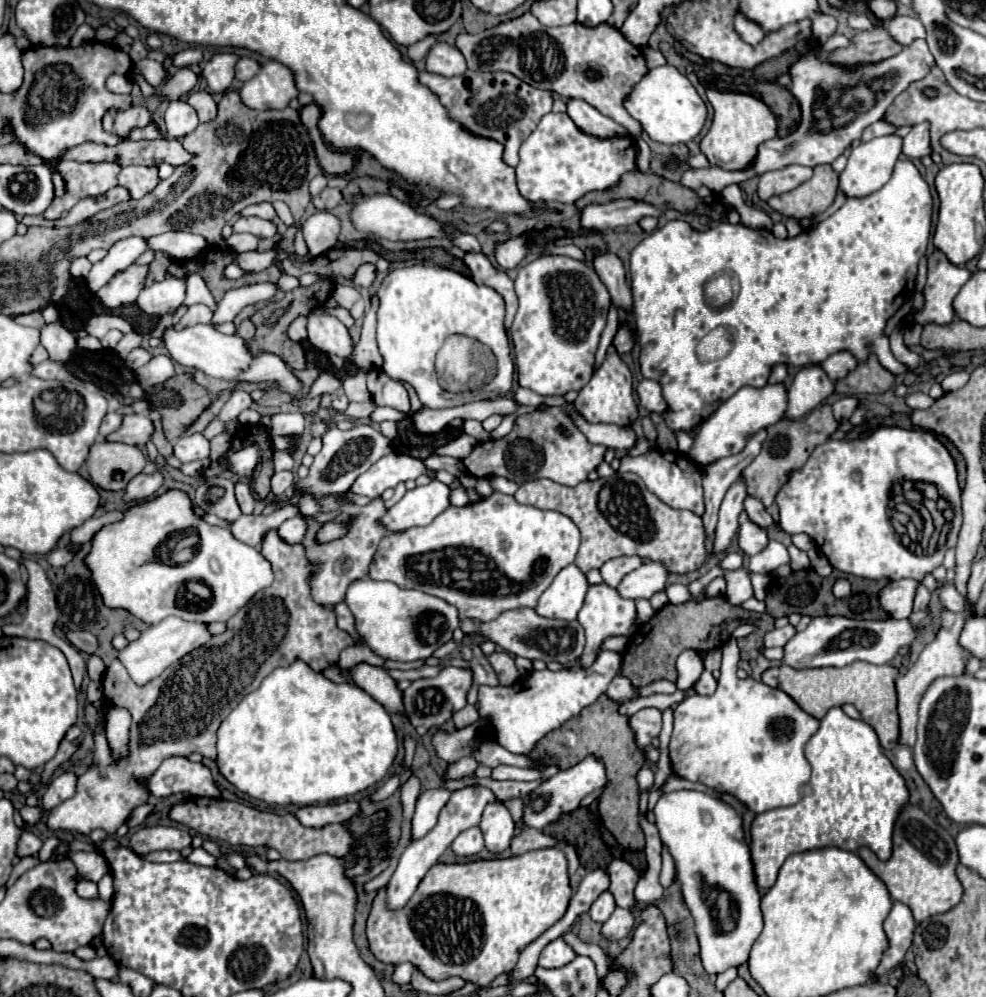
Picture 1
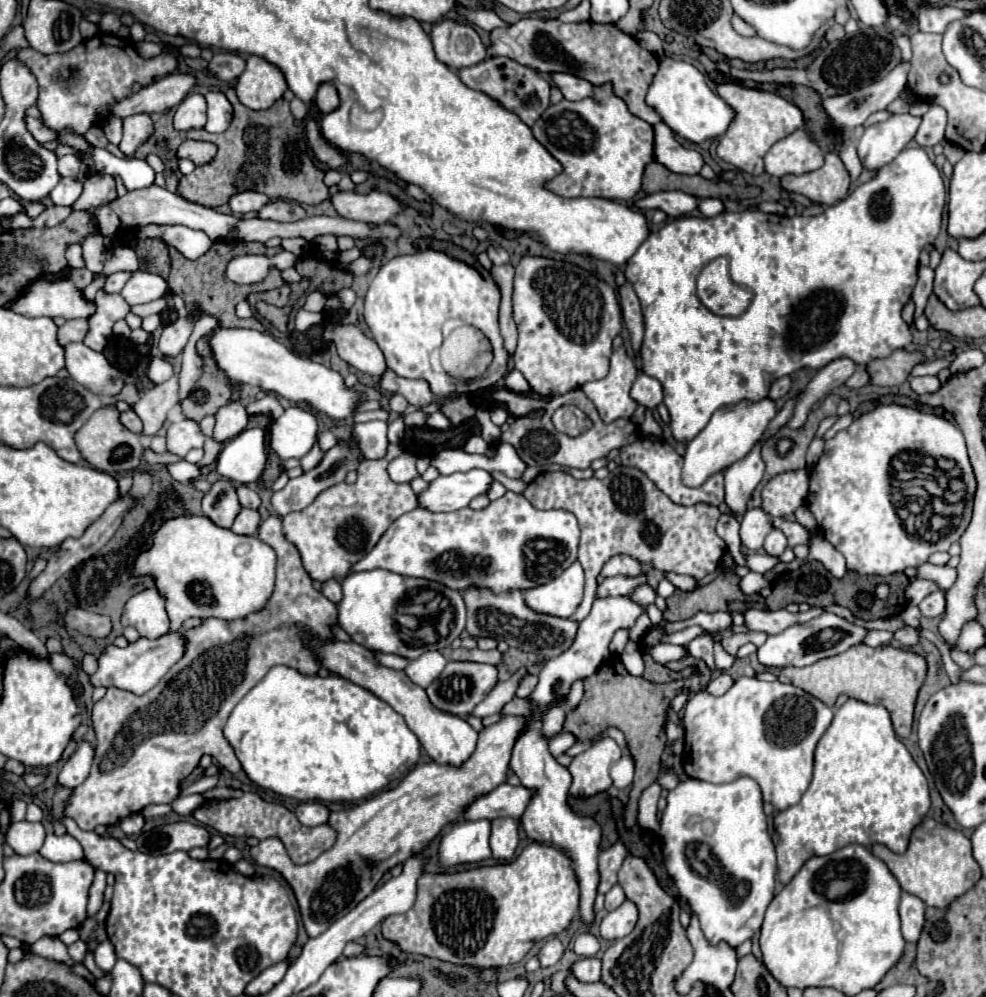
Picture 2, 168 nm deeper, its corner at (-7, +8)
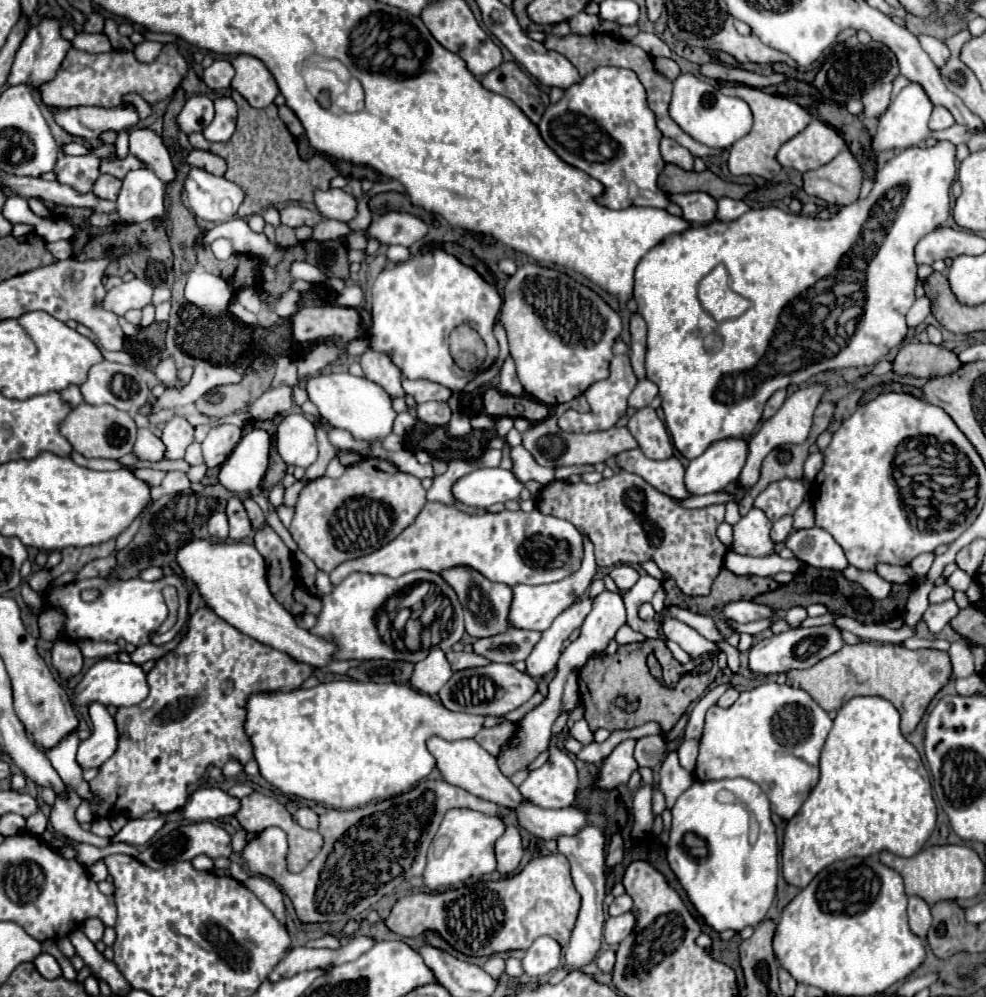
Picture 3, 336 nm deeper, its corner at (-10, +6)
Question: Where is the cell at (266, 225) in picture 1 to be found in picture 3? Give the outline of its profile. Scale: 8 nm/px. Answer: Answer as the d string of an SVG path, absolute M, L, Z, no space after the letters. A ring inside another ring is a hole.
M287 205L281 211L281 223L287 227L301 227L301 225L315 225L321 221L321 215L317 211L311 211L301 205Z

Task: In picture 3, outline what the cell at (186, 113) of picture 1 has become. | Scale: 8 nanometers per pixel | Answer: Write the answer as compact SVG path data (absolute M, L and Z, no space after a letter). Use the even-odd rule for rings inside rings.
M193 95L185 101L183 111L177 117L177 123L181 131L195 133L203 131L213 121L213 101L205 95Z

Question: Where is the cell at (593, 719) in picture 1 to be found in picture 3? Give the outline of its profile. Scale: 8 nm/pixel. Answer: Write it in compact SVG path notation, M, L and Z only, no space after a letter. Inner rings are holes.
M629 643L621 645L615 655L607 655L605 659L591 659L579 677L579 695L585 703L585 717L591 731L597 731L599 727L605 727L609 731L617 729L633 729L641 727L649 721L655 721L661 725L663 731L671 731L679 717L687 711L693 699L699 699L705 689L709 687L709 675L683 675L681 681L675 687L665 687L659 681L655 681L645 665L645 651L649 651L653 643ZM617 697L625 697L627 701L637 701L639 707L629 713L615 705Z

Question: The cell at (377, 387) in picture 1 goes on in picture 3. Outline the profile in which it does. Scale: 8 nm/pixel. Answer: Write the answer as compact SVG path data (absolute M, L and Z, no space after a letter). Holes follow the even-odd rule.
M403 379L403 389L417 403L425 403L425 401L447 401L449 395L451 395L451 391L447 387L437 385L433 381L425 381L425 379L417 379L417 381Z

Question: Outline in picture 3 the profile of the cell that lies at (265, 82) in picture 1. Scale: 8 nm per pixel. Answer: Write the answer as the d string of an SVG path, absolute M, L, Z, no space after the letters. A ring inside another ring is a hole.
M237 55L231 63L235 67L231 87L237 89L249 101L251 107L255 109L269 107L279 95L277 81L269 73L269 69L257 57L251 55Z

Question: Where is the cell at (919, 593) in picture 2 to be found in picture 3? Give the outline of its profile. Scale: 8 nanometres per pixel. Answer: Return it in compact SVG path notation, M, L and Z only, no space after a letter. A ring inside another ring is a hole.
M939 583L939 585L935 585L935 587L931 589L931 593L929 593L929 603L947 601L947 599L953 597L953 593L955 593L955 591L953 591L947 583Z

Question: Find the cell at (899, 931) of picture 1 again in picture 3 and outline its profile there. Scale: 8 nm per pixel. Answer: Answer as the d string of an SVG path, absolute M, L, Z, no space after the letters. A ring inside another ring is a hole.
M909 897L907 913L909 913L909 927L911 927L911 931L917 937L925 939L927 929L931 927L931 911L929 911L929 905L921 897Z

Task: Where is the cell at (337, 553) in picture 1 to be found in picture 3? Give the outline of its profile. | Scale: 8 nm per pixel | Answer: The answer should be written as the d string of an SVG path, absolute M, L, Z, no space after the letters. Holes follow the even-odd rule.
M361 459L359 463L347 467L343 477L339 479L319 477L305 485L305 489L297 499L295 517L289 527L289 533L299 545L299 549L317 565L317 569L331 573L337 565L341 565L341 561L369 555L387 545L407 525L415 521L423 505L425 505L425 489L417 477L399 471L393 463L383 459Z

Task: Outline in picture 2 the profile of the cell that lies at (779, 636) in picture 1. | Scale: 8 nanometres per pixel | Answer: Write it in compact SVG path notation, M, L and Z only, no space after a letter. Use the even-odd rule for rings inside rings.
M812 607L806 613L788 613L786 609L776 609L776 611L746 609L746 613L744 613L744 625L750 631L764 631L768 635L776 635L778 631L784 631L786 627L790 627L794 623L810 621L810 619L814 619L820 613L824 613L822 607Z

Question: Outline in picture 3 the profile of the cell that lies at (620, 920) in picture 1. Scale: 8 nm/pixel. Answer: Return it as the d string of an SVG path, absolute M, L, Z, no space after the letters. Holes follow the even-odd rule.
M631 911L623 913L621 917L609 917L603 929L605 941L609 945L619 945L633 931L633 927L635 927L635 915Z

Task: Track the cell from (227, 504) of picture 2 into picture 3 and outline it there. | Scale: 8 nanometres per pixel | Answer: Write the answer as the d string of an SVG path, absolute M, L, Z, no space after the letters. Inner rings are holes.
M213 513L209 517L209 535L213 539L227 539L229 537L229 523L227 523L227 515L225 513Z

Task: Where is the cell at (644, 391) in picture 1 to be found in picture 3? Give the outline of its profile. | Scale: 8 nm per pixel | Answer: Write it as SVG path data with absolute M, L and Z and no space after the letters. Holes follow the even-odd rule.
M641 379L637 383L637 387L633 389L633 393L629 395L629 407L633 407L633 409L649 407L651 401L655 399L655 395L657 395L657 385L649 379Z

